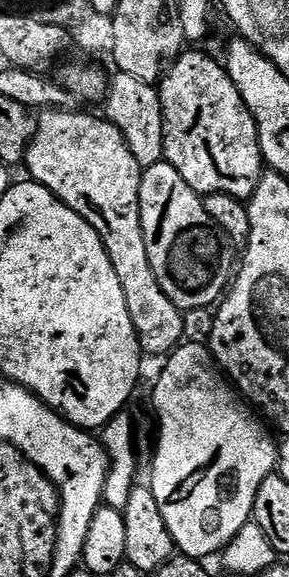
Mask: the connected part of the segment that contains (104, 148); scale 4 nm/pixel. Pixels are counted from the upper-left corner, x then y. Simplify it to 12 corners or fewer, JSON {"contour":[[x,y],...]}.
{"contour":[[48,109],[26,168],[104,243],[145,354],[183,340],[107,118]]}

